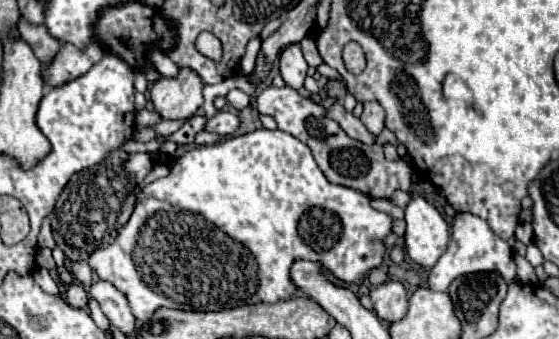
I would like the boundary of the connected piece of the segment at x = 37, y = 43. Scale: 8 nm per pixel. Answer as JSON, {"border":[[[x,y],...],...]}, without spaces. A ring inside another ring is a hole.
{"border":[[[19,19],[17,27],[19,27],[21,37],[33,47],[33,53],[39,57],[41,63],[49,63],[53,59],[53,55],[59,51],[57,39],[53,39],[53,35],[49,35],[45,25],[33,27],[33,23],[25,23],[25,19]]]}

